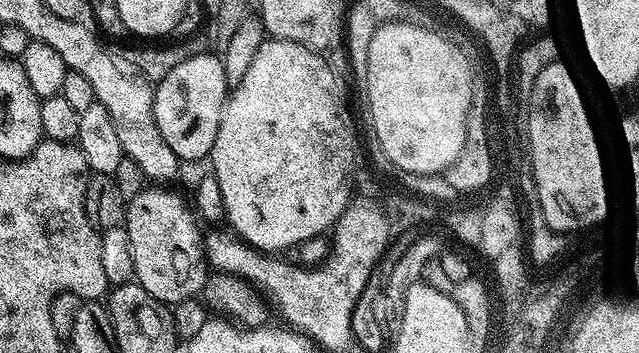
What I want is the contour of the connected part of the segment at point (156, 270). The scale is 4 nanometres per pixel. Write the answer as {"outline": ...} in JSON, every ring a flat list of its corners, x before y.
{"outline":[[146,189,140,191,135,198,128,200,125,208,125,222,123,226,127,229,127,237,131,237,131,257,135,257,135,269,133,274,136,282,140,283,151,297,155,297,159,302,172,305,200,296,201,287,205,284,207,274,207,264,203,250,203,239,197,235,197,227,193,224,195,215,181,204,181,199,177,195,168,195,165,189]]}

